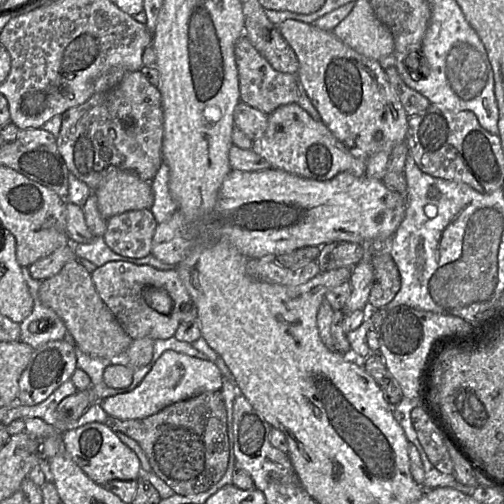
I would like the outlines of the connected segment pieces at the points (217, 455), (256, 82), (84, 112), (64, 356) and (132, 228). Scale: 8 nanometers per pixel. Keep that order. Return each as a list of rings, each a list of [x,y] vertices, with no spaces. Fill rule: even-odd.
[[[221,391],[198,394],[143,419],[121,420],[109,416],[105,424],[117,434],[135,440],[144,451],[151,471],[175,494],[189,496],[206,492],[221,480],[227,470],[230,446]]]
[[[242,36],[236,42],[234,55],[238,72],[240,101],[267,115],[282,105],[295,103],[314,120],[321,121],[320,115],[307,96],[298,74],[282,73],[275,70],[245,36]]]
[[[134,71],[127,73],[120,83],[110,90],[94,93],[83,104],[63,113],[60,132],[55,144],[69,172],[94,191],[102,179],[114,169],[130,171],[142,180],[151,182],[163,163],[163,130],[161,93],[140,71]]]
[[[70,339],[51,341],[36,348],[20,377],[17,403],[26,406],[37,405],[68,381],[77,369],[76,348]]]
[[[150,209],[127,211],[107,219],[104,240],[116,254],[143,258],[152,252],[157,225]]]

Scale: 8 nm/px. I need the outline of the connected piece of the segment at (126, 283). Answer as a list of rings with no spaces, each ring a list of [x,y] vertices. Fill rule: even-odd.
[[[110,261],[97,267],[91,277],[99,296],[132,340],[169,339],[175,335],[182,323],[197,321],[196,306],[175,269],[162,270],[149,265]],[[148,287],[163,289],[169,294],[173,301],[170,313],[161,314],[147,304],[143,293]]]

